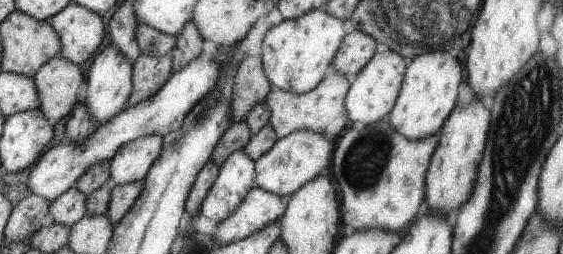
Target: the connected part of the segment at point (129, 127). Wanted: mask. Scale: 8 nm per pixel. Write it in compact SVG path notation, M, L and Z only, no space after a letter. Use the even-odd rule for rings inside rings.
M188 22L182 33L177 36L177 44L172 51L174 69L168 83L153 98L134 107L130 105L108 123L103 123L85 142L66 141L46 150L31 168L29 186L32 193L48 201L56 201L61 195L76 187L77 181L95 165L110 162L127 143L144 136L163 136L178 129L182 130L187 125L191 111L215 89L222 72L222 65L216 59L202 61L198 58L203 54L204 40L196 24Z

